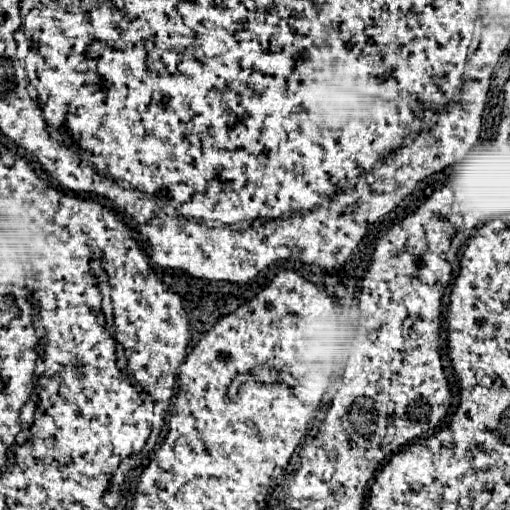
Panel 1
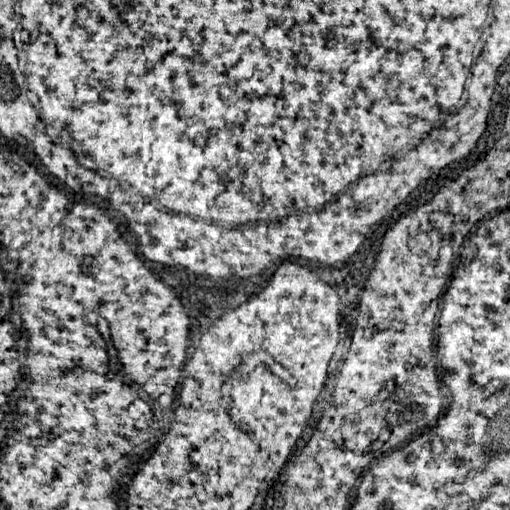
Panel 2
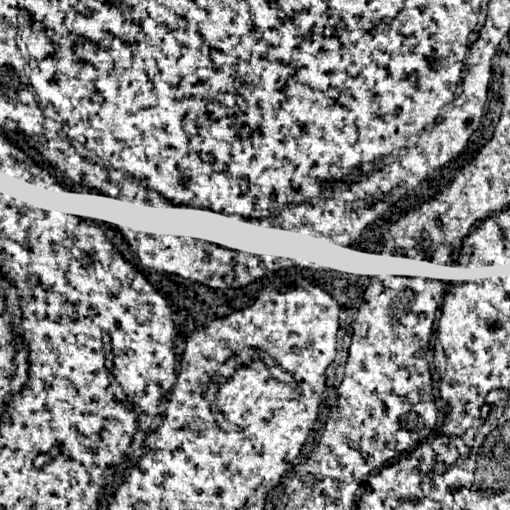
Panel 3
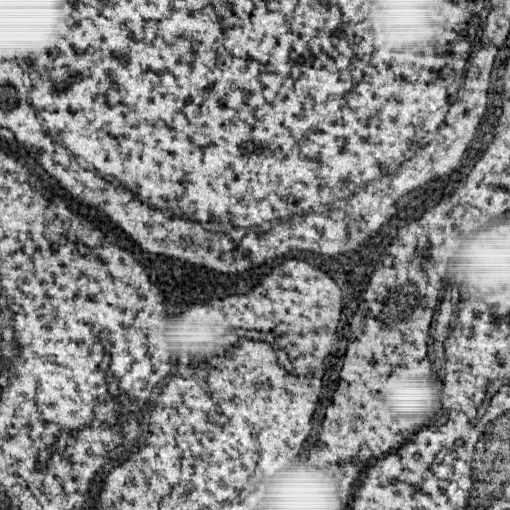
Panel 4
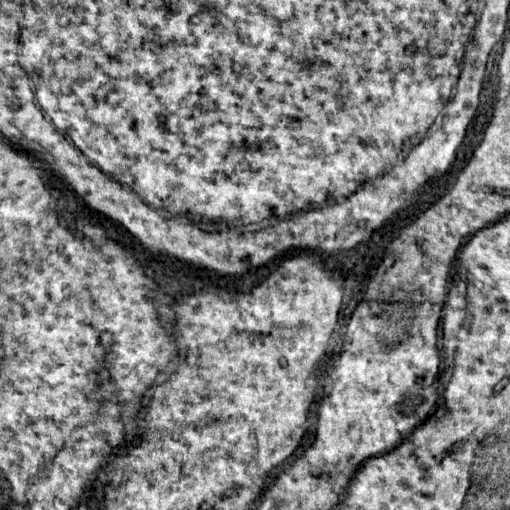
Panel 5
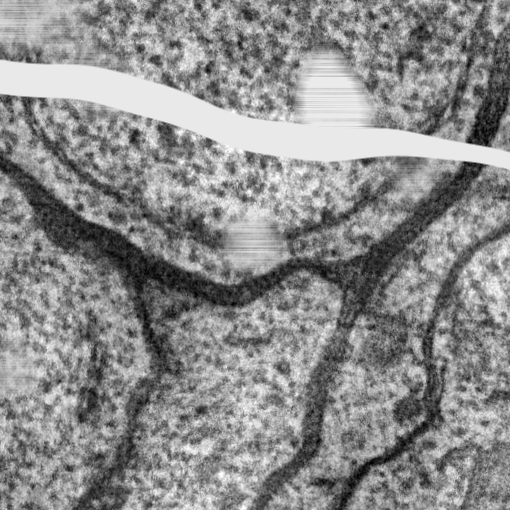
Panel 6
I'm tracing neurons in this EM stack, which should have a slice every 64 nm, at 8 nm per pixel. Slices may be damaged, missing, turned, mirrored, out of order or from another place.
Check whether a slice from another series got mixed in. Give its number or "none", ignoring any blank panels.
none

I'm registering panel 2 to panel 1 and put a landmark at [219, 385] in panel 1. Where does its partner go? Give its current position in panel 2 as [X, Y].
[223, 387]

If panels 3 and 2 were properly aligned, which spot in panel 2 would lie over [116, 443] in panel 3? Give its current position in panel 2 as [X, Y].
[122, 431]

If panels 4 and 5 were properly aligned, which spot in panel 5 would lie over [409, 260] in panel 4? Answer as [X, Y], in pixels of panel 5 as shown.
[410, 258]

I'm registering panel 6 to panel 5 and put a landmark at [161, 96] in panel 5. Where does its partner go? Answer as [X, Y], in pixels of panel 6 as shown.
[168, 73]

